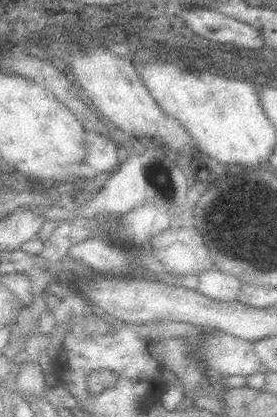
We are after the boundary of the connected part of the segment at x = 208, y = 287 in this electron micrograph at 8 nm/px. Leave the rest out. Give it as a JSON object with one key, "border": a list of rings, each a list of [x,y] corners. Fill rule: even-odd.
{"border":[[[208,269],[200,273],[198,291],[216,299],[216,301],[234,301],[240,291],[240,281],[232,274],[222,273],[218,269]]]}

